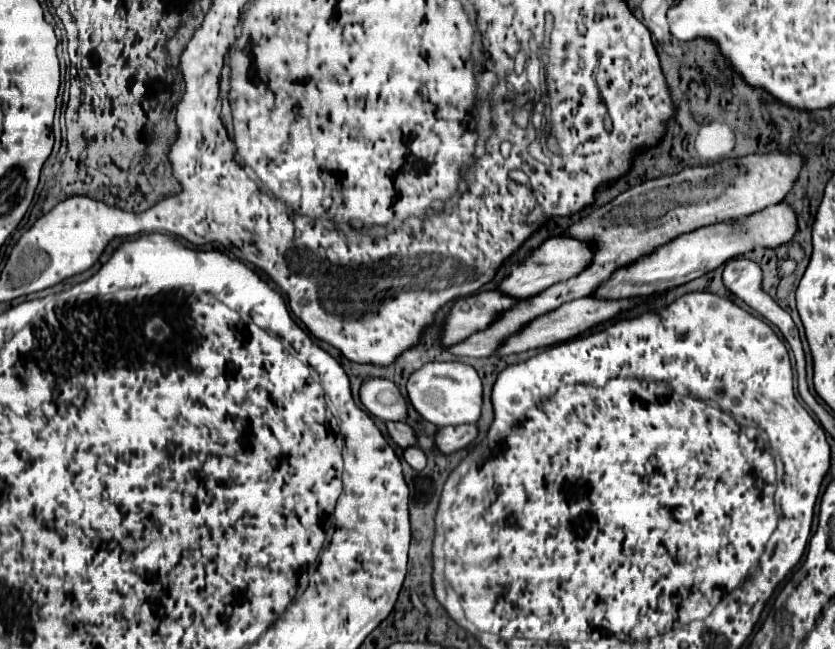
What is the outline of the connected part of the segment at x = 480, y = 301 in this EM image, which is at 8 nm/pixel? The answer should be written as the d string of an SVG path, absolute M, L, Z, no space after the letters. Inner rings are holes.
M478 291L454 301L440 335L442 345L454 345L464 341L474 331L486 329L500 311L510 309L518 299L506 297L496 291Z

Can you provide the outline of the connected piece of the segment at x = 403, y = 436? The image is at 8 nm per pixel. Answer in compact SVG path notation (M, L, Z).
M388 421L388 423L386 423L386 429L388 429L388 435L392 437L392 441L394 441L396 445L400 445L402 449L408 447L408 445L414 445L414 441L416 441L414 431L412 431L406 423L402 423L402 421L396 421L396 423Z

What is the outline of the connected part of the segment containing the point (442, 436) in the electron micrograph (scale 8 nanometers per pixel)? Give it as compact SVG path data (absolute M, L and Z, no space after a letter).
M458 425L458 427L440 427L434 435L436 449L444 455L458 451L466 447L470 441L474 441L478 429L476 425Z

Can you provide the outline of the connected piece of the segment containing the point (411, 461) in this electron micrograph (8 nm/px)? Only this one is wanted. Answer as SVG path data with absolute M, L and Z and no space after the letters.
M410 447L410 449L404 449L404 459L406 463L412 467L412 469L424 469L426 467L426 461L424 461L424 453L422 449L418 447Z

